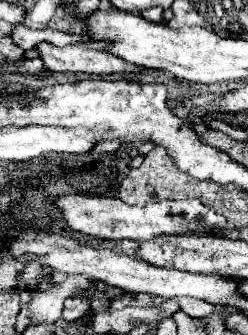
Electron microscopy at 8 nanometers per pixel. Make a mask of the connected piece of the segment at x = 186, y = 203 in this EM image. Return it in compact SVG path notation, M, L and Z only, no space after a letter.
M70 194L70 196L58 196L54 200L54 206L60 212L62 220L68 224L68 228L94 238L114 240L114 242L122 242L124 238L142 242L142 240L154 240L156 236L172 236L178 232L178 228L188 224L224 224L224 218L220 214L202 206L194 198L162 200L148 206L128 206L120 198Z

